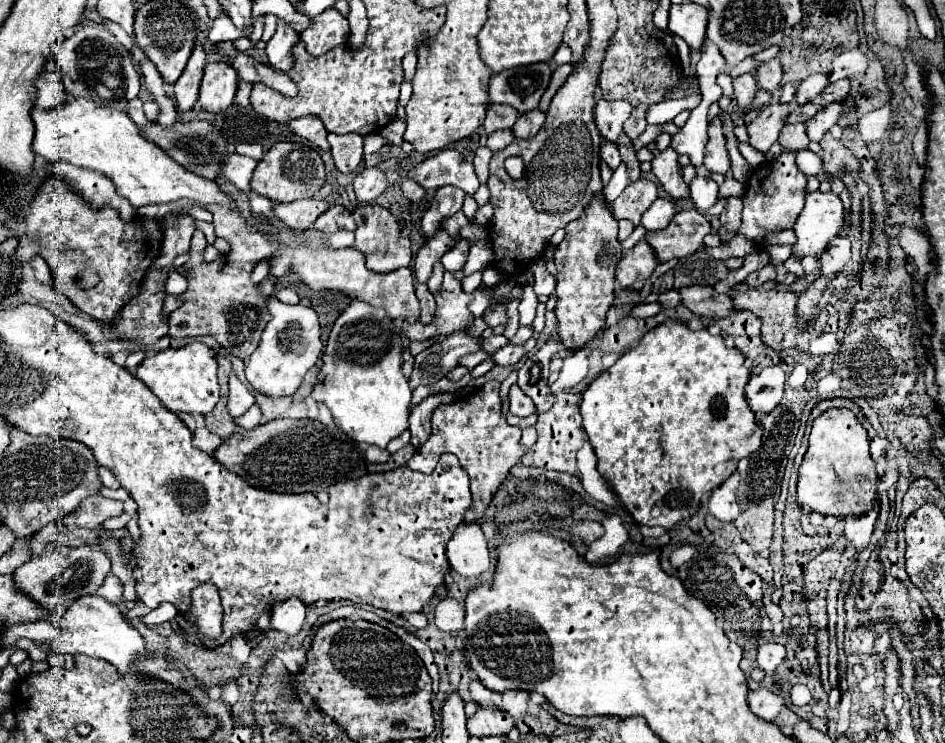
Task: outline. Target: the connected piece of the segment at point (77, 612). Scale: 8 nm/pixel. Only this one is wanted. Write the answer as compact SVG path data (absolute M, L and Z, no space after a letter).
M84 595L82 599L74 601L66 613L60 617L60 621L56 623L59 633L54 639L52 647L54 652L58 654L84 654L88 657L98 657L104 659L108 663L112 663L114 667L118 667L120 673L126 673L132 665L134 665L134 655L138 651L144 651L146 641L142 639L142 635L124 619L124 615L118 611L118 607L100 597L100 595Z

